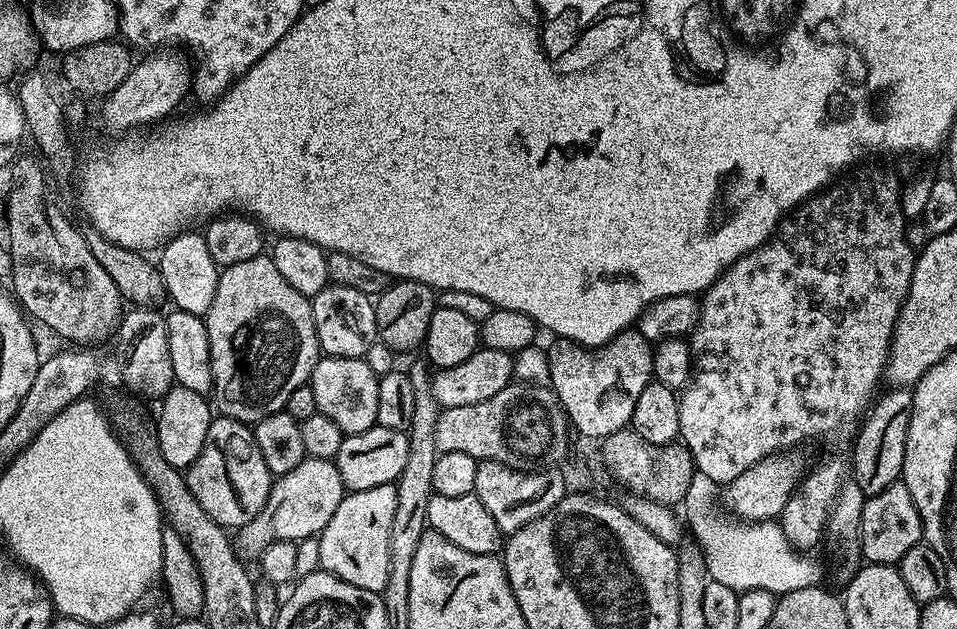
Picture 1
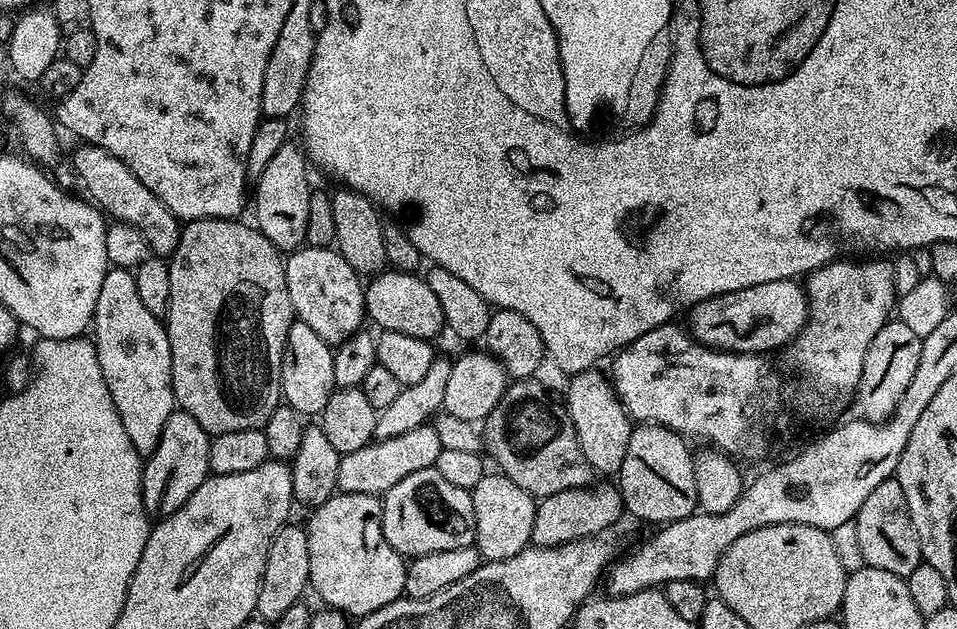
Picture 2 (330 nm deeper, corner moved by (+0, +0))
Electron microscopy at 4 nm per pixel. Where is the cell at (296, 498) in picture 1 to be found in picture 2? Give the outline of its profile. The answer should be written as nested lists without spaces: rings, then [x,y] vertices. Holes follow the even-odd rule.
[[[431,423],[410,430],[410,434],[398,434],[398,438],[373,439],[371,444],[362,446],[362,450],[341,455],[336,487],[342,492],[380,496],[390,491],[402,478],[406,478],[406,474],[433,467],[440,450],[438,434]]]

